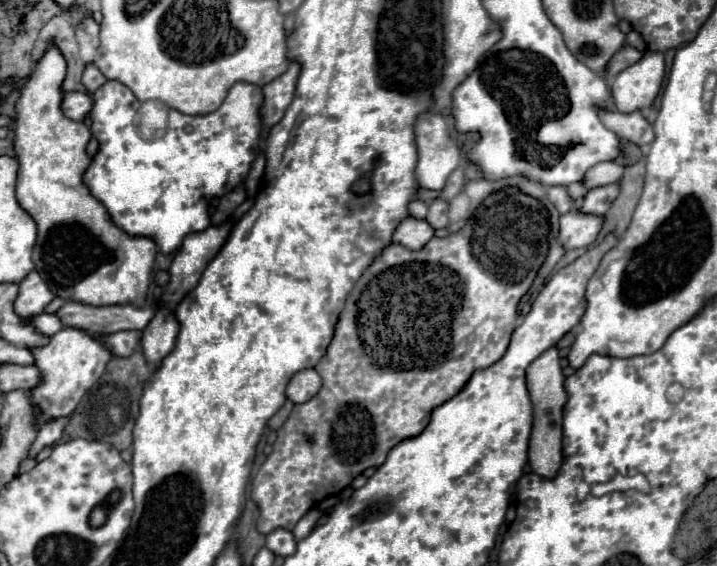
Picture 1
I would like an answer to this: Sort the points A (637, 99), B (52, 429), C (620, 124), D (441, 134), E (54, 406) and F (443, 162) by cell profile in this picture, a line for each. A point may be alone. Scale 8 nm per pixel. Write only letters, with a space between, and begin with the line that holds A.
A
B
C
D F
E

